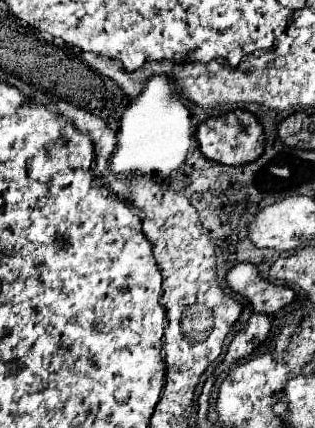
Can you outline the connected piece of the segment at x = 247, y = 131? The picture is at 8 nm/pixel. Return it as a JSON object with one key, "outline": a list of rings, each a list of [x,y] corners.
{"outline":[[[236,109],[228,111],[220,117],[208,117],[196,129],[196,139],[200,143],[200,151],[206,159],[224,163],[224,165],[244,165],[260,157],[260,149],[264,149],[264,133],[262,125],[250,111]]]}

